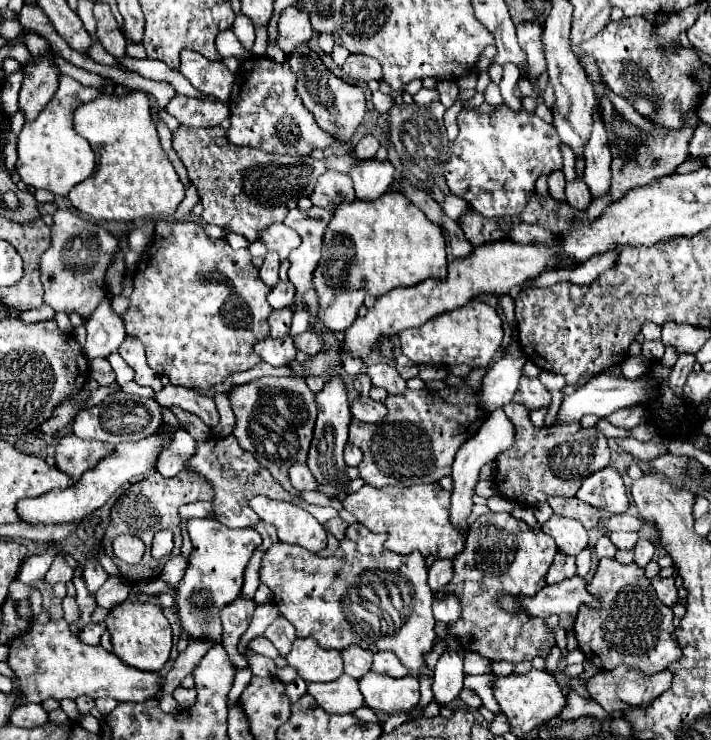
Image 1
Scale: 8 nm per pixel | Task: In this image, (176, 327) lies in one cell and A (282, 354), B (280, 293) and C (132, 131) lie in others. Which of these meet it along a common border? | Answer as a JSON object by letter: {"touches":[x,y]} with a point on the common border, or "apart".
{"A":{"touches":[253,347]},"B":{"touches":[267,299]},"C":{"touches":[163,218]}}

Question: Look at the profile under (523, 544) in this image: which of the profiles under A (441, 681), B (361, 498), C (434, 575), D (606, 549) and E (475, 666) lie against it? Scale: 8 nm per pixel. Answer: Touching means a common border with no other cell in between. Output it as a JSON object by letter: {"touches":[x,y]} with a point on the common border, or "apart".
{"A":{"touches":[454,639]},"B":{"touches":[463,547]},"C":{"touches":[448,581]},"D":"apart","E":{"touches":[479,655]}}

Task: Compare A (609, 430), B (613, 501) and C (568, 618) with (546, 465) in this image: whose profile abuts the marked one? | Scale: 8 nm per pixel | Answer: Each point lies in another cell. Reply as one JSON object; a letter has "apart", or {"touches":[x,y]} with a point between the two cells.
{"A":{"touches":[601,432]},"B":{"touches":[588,477]},"C":"apart"}

